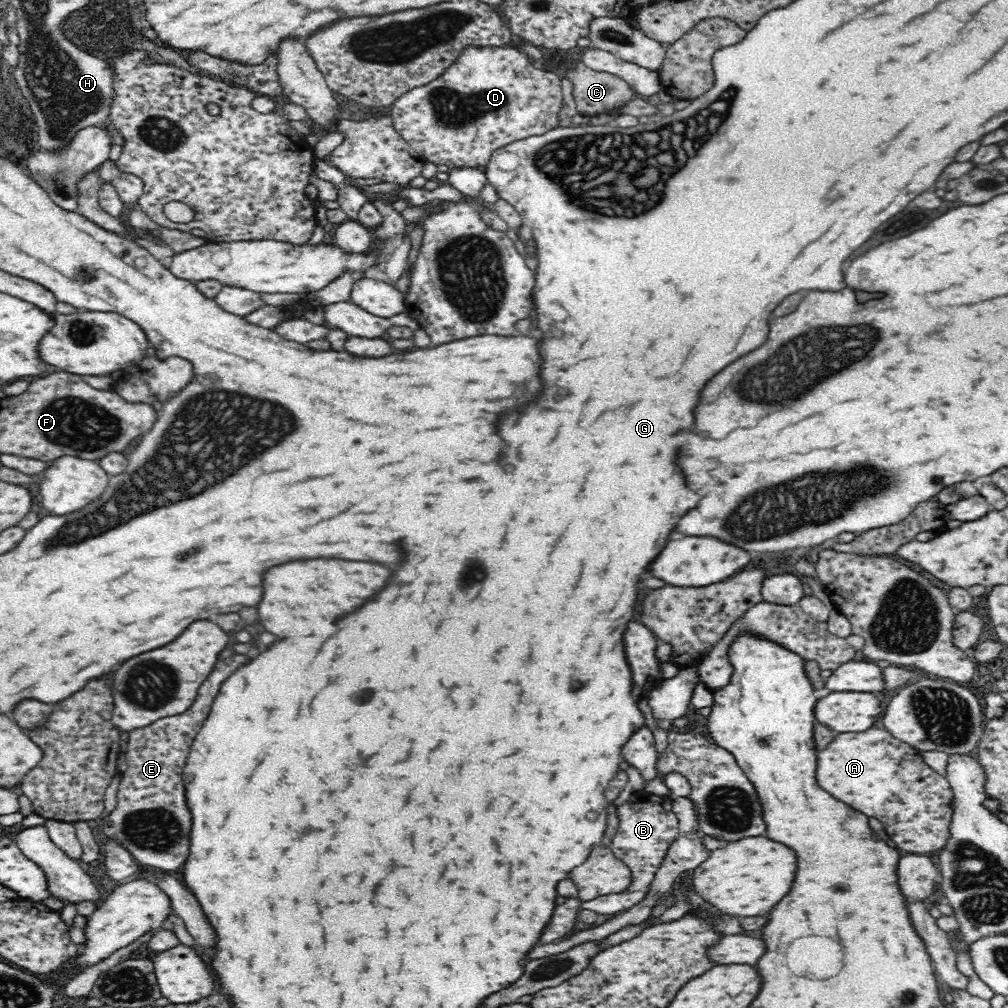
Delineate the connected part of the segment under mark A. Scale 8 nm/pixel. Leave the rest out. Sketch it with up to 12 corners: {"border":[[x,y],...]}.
{"border":[[886,730],[838,734],[816,780],[924,855],[950,836],[953,792]]}

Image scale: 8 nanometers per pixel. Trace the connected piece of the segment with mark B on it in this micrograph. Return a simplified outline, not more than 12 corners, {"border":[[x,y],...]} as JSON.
{"border":[[636,791],[613,805],[613,853],[628,890],[581,902],[618,915],[638,904],[679,834],[672,795]]}

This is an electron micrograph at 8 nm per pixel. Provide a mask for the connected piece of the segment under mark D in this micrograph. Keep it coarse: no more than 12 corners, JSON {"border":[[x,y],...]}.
{"border":[[465,46],[389,106],[444,169],[559,126],[561,78]]}

